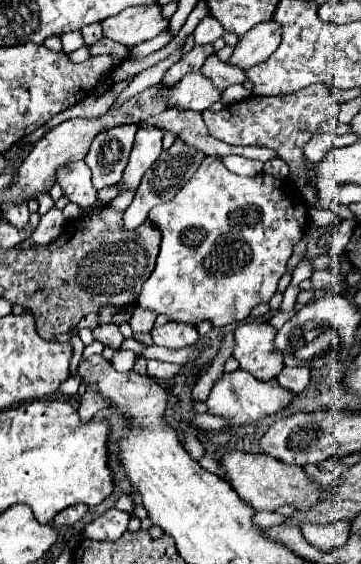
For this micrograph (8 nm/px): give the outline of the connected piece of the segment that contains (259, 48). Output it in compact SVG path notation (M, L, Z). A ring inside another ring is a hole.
M276 21L258 23L238 41L232 57L226 63L246 71L246 67L254 67L266 61L278 49L280 39L282 39L282 27Z

